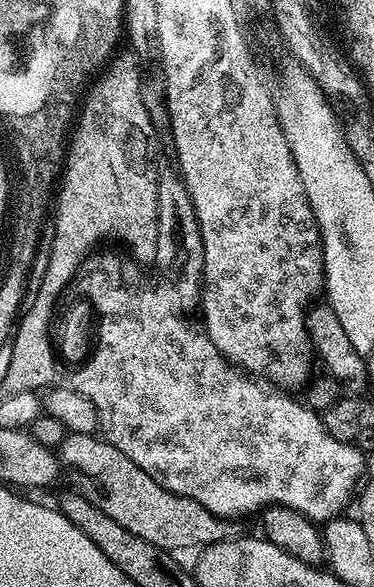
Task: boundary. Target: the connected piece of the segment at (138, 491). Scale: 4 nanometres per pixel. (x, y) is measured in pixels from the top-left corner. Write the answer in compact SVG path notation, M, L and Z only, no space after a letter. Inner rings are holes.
M67 433L65 440L56 448L56 457L61 473L70 481L67 483L73 489L83 494L92 504L96 504L100 512L105 512L109 518L116 520L120 528L128 528L132 536L140 536L140 540L148 540L148 544L156 544L156 548L179 552L178 550L190 550L193 546L203 548L231 537L231 523L227 519L216 517L212 512L208 512L208 508L204 508L204 504L188 496L180 496L164 488L159 482L152 480L152 476L148 476L144 468L132 464L132 460L128 460L128 456L120 452L120 448L116 448L101 436Z

